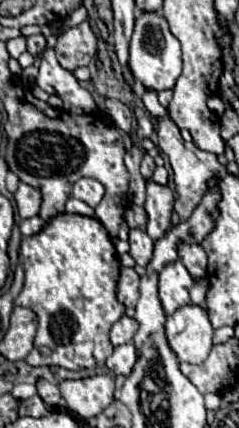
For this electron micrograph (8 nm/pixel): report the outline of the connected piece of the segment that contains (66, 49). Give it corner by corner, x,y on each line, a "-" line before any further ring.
83,21
81,25
71,27
63,35
59,35
55,53
57,53
61,67
65,67
69,71
73,71
81,65
89,65
89,61
93,61
93,57
97,53
95,35
93,35
89,23

